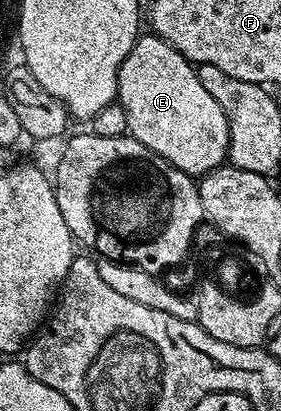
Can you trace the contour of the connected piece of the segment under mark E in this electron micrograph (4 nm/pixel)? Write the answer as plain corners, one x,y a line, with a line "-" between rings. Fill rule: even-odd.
143,33
128,52
118,73
116,101
128,116
129,137
140,140
180,172
201,176
227,161
230,121
200,84
195,63
157,34

